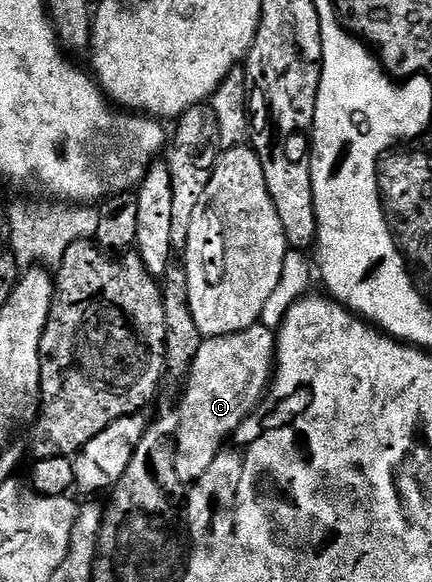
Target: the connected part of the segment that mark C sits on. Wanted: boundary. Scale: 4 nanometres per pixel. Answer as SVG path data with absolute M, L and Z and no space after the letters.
M260 323L238 333L202 340L179 404L175 471L179 471L182 485L189 487L200 479L203 471L215 463L215 455L225 448L233 432L261 404L271 384L276 360L277 334Z

